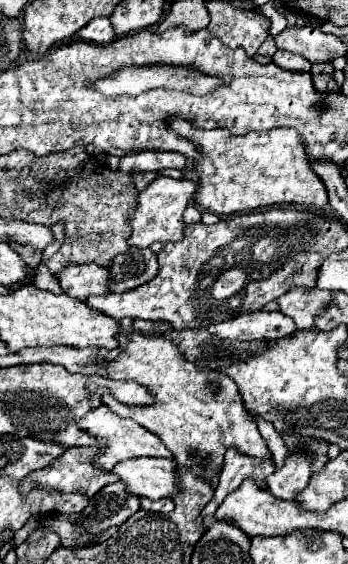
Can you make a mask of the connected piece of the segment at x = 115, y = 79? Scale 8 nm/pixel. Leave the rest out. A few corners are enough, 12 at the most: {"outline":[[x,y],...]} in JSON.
{"outline":[[128,64],[92,86],[104,96],[152,88],[196,96],[222,84],[194,68]]}

